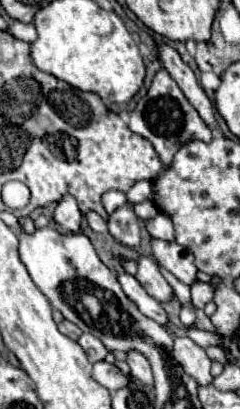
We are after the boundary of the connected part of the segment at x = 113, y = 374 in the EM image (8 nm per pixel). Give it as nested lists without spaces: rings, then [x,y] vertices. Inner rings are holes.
[[[97,362],[93,366],[93,378],[101,386],[105,386],[109,392],[115,392],[115,390],[119,390],[119,388],[123,388],[123,386],[129,384],[127,376],[117,366],[113,366],[109,362]]]

